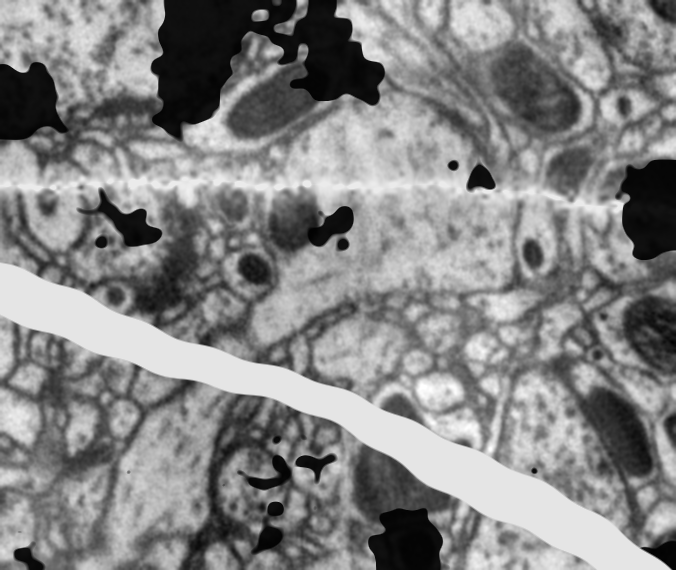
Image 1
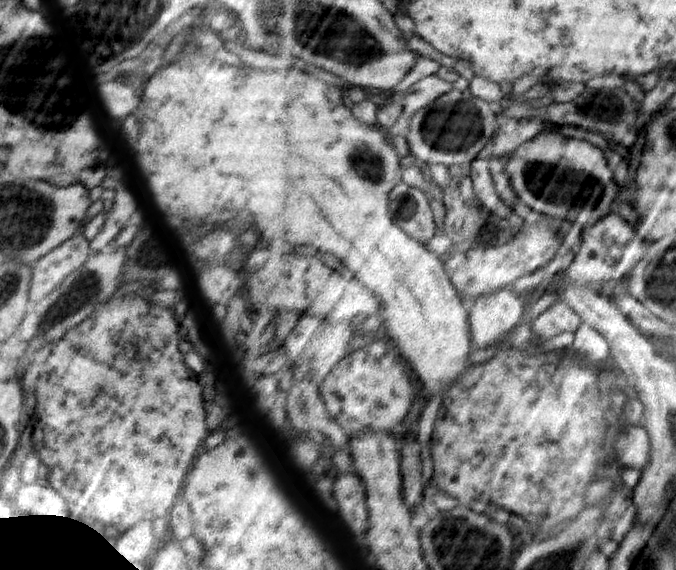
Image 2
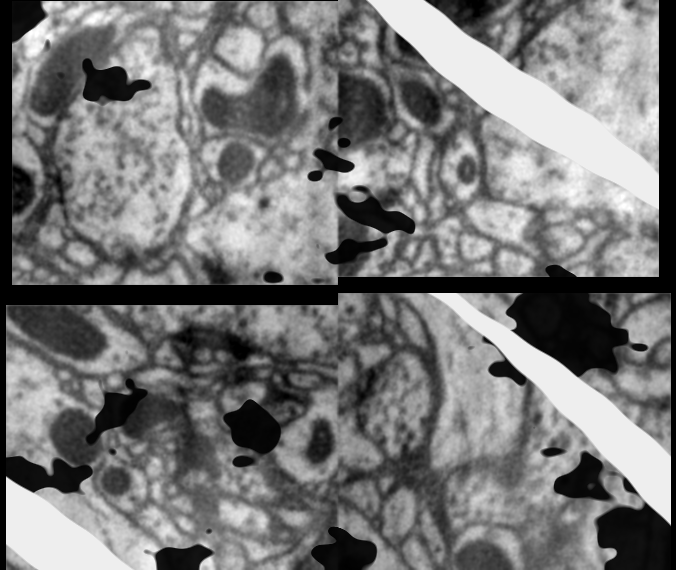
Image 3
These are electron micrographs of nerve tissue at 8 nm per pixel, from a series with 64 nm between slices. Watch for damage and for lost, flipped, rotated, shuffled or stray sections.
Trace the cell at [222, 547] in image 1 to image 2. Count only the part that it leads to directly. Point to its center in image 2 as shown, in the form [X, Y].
[349, 492]

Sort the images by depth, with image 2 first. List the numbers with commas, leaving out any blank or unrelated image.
2, 3, 1

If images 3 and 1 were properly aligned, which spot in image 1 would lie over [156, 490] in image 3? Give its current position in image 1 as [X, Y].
[211, 272]

